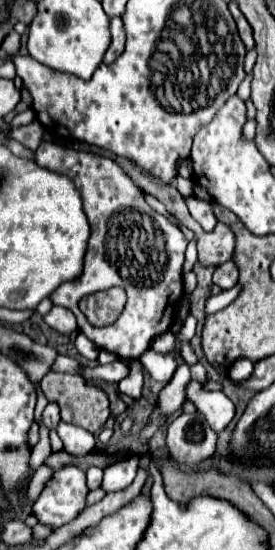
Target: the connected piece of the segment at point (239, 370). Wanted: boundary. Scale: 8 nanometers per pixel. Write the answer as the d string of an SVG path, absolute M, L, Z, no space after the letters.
M241 359L241 361L235 361L231 367L229 367L229 377L233 379L233 381L241 381L241 379L247 379L249 375L251 375L251 369L253 369L253 363L251 363L251 359Z

